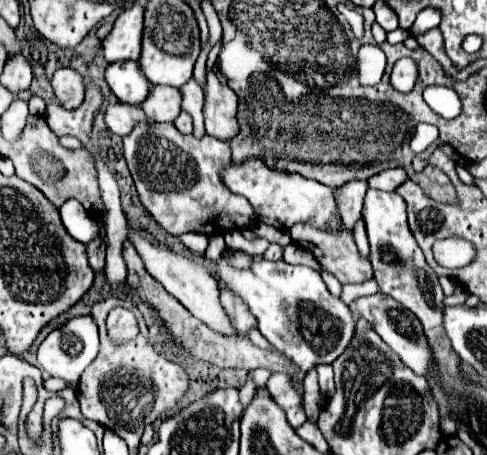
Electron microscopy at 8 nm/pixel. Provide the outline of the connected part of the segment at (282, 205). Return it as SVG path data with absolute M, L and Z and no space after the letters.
M246 159L242 165L230 163L222 179L226 187L232 193L244 195L250 205L256 209L258 219L266 225L274 225L278 229L290 229L294 223L312 223L316 229L332 231L338 233L342 219L338 213L338 201L336 201L336 189L326 187L322 183L316 183L312 179L304 179L302 175L296 173L286 173L286 171L276 171L266 167L260 159Z

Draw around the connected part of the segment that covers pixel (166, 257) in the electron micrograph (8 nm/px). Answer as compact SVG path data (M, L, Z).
M128 227L126 231L128 241L134 245L136 253L140 255L146 271L172 295L176 297L194 317L198 317L200 321L204 321L208 327L220 331L220 333L228 333L228 335L236 335L238 331L232 327L228 315L224 313L222 305L220 305L220 289L216 285L216 279L212 277L212 273L208 271L208 267L204 265L204 261L200 257L194 255L184 255L184 253L176 253L174 249L170 249L168 245L154 241L152 235L148 231L144 231L142 227Z

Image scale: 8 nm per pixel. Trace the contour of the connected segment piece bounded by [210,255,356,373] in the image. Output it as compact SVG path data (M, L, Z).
M226 255L210 261L220 289L228 289L240 297L248 311L258 321L258 331L286 355L300 373L312 369L312 365L332 363L350 343L354 335L352 313L346 303L330 295L320 273L304 265L288 265L284 261L254 259L252 269L236 269Z

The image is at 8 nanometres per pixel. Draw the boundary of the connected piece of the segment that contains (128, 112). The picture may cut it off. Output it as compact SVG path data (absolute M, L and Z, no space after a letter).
M116 103L116 105L108 105L106 113L104 113L104 123L108 125L108 129L116 135L128 135L132 131L132 127L140 121L148 121L148 117L144 115L144 111L138 105L124 105L124 103Z

